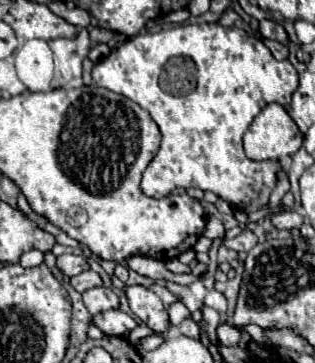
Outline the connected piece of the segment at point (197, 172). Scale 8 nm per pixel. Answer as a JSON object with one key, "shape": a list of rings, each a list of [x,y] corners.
{"shape":[[[181,24],[155,34],[139,32],[95,64],[93,82],[137,102],[159,126],[163,142],[141,178],[145,196],[165,198],[175,188],[197,186],[215,192],[247,214],[269,202],[269,194],[277,180],[275,172],[281,164],[255,166],[255,162],[245,156],[241,138],[251,126],[251,118],[255,118],[267,104],[277,102],[289,106],[291,96],[299,86],[299,76],[289,60],[275,60],[259,38],[249,36],[241,28],[225,28],[221,24]]]}

